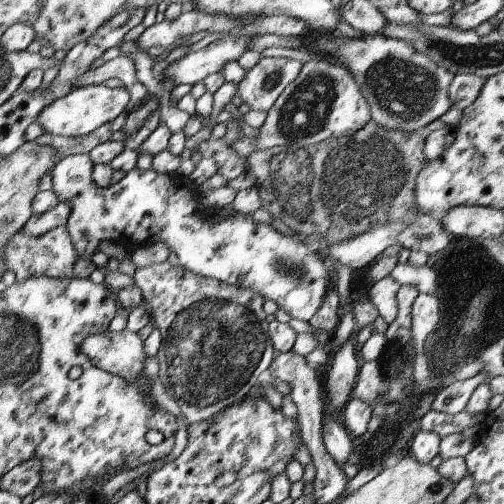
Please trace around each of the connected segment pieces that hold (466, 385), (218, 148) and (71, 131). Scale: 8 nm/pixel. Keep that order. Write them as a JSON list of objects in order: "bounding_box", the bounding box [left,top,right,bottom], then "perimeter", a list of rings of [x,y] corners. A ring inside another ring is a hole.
[{"bounding_box":[431,374,487,416],"perimeter":[[[477,374],[477,376],[469,378],[469,380],[455,382],[455,384],[443,388],[443,390],[437,392],[437,396],[433,398],[431,410],[439,412],[439,414],[449,414],[449,416],[455,416],[455,414],[463,412],[465,406],[467,406],[467,402],[469,402],[469,398],[471,398],[471,394],[473,394],[473,390],[475,390],[481,382],[485,382],[485,380],[487,380],[485,374]]]},{"bounding_box":[199,140,247,180],"perimeter":[[[207,140],[207,142],[201,142],[199,146],[199,152],[201,152],[201,158],[213,158],[215,160],[215,166],[217,166],[217,174],[221,174],[225,180],[231,180],[231,178],[237,178],[247,166],[245,166],[245,160],[231,148],[225,144],[225,140]]]},{"bounding_box":[35,84,129,138],"perimeter":[[[103,84],[85,86],[85,88],[69,90],[63,98],[53,100],[37,114],[35,122],[43,128],[45,134],[59,136],[59,138],[81,138],[103,124],[111,124],[121,112],[127,112],[127,108],[129,108],[129,92],[125,88],[111,90],[111,88],[105,88]]]}]

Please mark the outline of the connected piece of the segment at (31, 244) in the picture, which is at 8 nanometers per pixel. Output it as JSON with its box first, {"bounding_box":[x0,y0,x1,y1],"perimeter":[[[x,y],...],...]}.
{"bounding_box":[5,226,77,284],"perimeter":[[[59,226],[49,230],[43,236],[27,236],[23,234],[23,230],[19,234],[13,236],[13,240],[9,240],[9,244],[5,246],[5,266],[7,270],[11,270],[15,274],[15,282],[21,284],[33,276],[45,276],[51,280],[71,280],[71,268],[77,260],[77,252],[71,244],[71,238],[67,234],[67,226]]]}

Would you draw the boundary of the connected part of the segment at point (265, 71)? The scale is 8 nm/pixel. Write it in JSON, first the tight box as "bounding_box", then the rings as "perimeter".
{"bounding_box":[237,58,303,112],"perimeter":[[[261,58],[239,82],[237,94],[251,110],[269,112],[279,94],[299,76],[303,64],[289,58]]]}

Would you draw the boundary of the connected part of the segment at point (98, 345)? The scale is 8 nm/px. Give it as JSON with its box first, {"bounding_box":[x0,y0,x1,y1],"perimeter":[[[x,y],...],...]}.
{"bounding_box":[79,328,147,384],"perimeter":[[[127,328],[121,332],[95,332],[83,338],[79,352],[83,352],[103,372],[119,376],[129,384],[143,376],[143,360],[147,358],[143,354],[143,342]]]}

